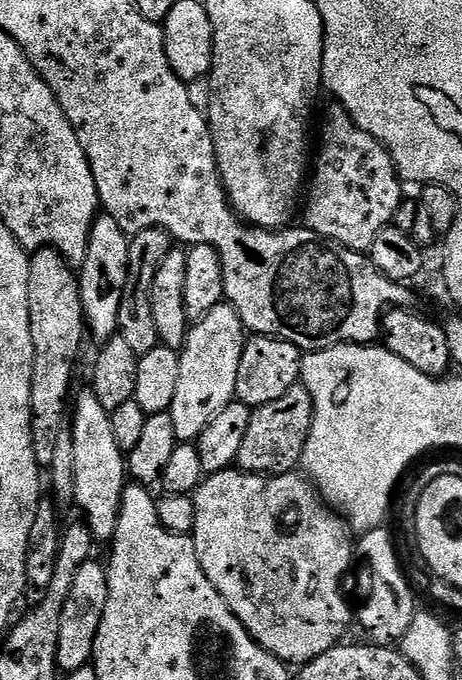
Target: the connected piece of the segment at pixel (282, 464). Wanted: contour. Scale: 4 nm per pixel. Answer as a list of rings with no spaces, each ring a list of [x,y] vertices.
[[[298,382],[286,390],[282,398],[274,398],[274,402],[266,402],[261,408],[252,409],[242,446],[238,446],[235,467],[256,476],[280,476],[284,472],[296,472],[311,421],[312,403],[303,383]]]

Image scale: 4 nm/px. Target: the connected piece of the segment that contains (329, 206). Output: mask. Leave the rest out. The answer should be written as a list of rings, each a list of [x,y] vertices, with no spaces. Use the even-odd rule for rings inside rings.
[[[339,106],[332,109],[324,116],[324,125],[320,128],[320,149],[315,149],[314,163],[310,168],[310,179],[306,184],[308,201],[304,204],[303,223],[311,232],[316,232],[326,240],[332,240],[343,248],[355,252],[367,253],[374,242],[374,234],[378,230],[389,227],[395,221],[396,211],[402,199],[400,193],[402,181],[396,172],[396,163],[388,153],[384,144],[374,138],[366,130],[362,130],[350,118],[350,114]]]

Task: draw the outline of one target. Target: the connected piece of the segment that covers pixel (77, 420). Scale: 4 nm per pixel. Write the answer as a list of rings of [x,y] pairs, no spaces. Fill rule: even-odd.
[[[91,387],[75,393],[70,408],[70,427],[74,450],[74,504],[84,511],[83,523],[97,541],[111,541],[120,520],[120,495],[126,483],[126,456],[114,439],[112,417],[98,402]],[[76,400],[76,405],[75,404]],[[73,407],[73,408],[72,408]]]

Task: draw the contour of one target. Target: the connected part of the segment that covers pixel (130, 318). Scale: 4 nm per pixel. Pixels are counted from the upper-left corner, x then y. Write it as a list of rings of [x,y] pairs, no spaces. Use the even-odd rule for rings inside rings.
[[[147,228],[135,233],[128,241],[128,273],[122,290],[122,302],[118,306],[118,334],[134,350],[137,358],[145,356],[159,344],[158,329],[154,326],[154,314],[150,314],[150,286],[162,258],[170,251],[168,233],[158,228]]]

